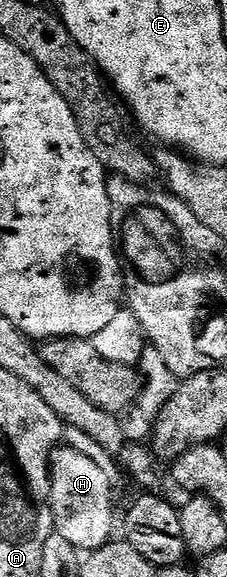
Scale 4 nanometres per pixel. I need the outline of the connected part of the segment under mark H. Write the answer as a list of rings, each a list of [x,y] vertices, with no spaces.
[[[69,445],[60,446],[51,456],[51,512],[55,518],[55,531],[81,553],[96,551],[112,542],[111,526],[115,523],[115,515],[111,512],[111,477],[101,465]]]

